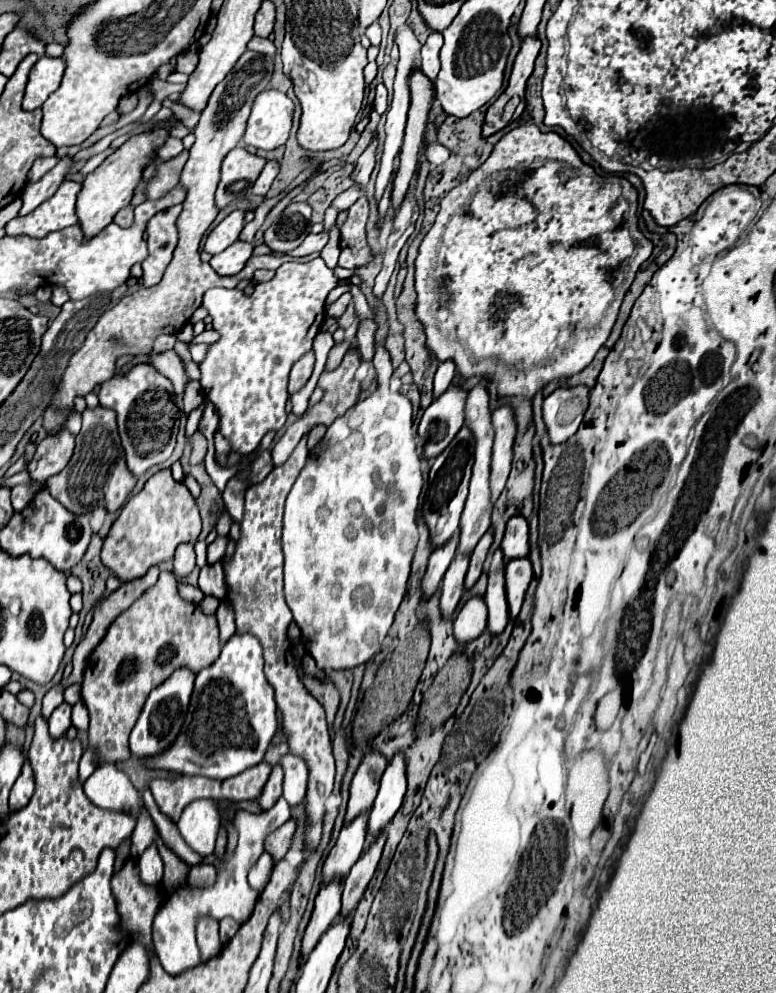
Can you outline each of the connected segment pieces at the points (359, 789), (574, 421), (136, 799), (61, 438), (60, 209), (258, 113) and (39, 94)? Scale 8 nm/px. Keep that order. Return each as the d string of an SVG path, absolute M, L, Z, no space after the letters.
M370 752L364 756L350 784L350 800L348 800L344 824L352 822L356 816L366 814L372 808L372 802L376 798L378 784L386 766L388 762L380 752Z
M578 386L570 390L558 388L544 400L542 418L552 446L562 444L576 434L584 418L584 412L588 408L588 396L590 396L590 390L584 390L584 386Z
M102 764L84 782L86 796L100 808L120 808L126 814L138 818L144 802L140 792L134 788L130 778L116 770L114 764Z
M62 428L52 436L46 436L38 444L36 454L28 466L32 480L44 482L52 474L58 474L70 462L72 452L74 452L74 434L70 434L66 428Z
M64 180L56 194L42 202L34 212L26 216L16 216L6 224L6 234L28 234L32 238L42 238L48 232L68 228L78 222L76 216L76 196L82 184L74 180Z
M264 90L252 104L252 114L244 134L244 144L274 150L288 140L294 102L278 90Z
M46 56L40 58L30 70L22 108L24 110L40 108L46 102L46 98L60 86L62 74L64 74L62 58L46 58Z

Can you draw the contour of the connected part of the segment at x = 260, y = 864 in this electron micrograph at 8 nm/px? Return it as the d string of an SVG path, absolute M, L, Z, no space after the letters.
M264 852L258 858L258 862L252 866L252 870L248 872L248 882L256 892L262 892L266 888L270 874L272 874L272 868L274 868L272 864L274 864L274 858L268 852Z

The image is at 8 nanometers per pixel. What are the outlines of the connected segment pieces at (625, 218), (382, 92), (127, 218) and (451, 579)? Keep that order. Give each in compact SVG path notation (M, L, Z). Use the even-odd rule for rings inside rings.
M530 122L504 134L488 160L452 190L452 198L466 200L452 210L452 200L446 202L446 196L442 198L436 222L424 236L414 262L414 312L426 332L426 350L438 362L452 360L464 380L488 376L496 382L498 396L532 400L548 382L570 378L592 362L590 358L595 357L612 331L640 264L650 258L652 242L640 232L636 218L638 192L624 176L601 177L582 162L568 140L556 132L540 132ZM533 162L544 164L530 168ZM586 174L596 174L596 180ZM630 232L636 234L636 252Z
M384 84L376 86L373 109L378 114L382 114L386 110L386 88L384 88Z
M128 206L126 210L120 210L120 212L116 214L114 222L116 222L118 226L122 226L122 228L130 228L130 226L134 224L134 210L132 210L130 206Z
M454 558L448 572L444 574L442 588L440 588L440 614L448 618L454 608L458 606L458 600L464 594L464 574L468 570L468 558Z

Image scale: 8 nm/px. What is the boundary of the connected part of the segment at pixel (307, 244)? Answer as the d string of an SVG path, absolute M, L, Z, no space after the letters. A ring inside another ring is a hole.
M320 232L320 234L308 234L304 238L304 242L290 252L290 256L306 256L306 254L312 254L312 252L320 252L328 242L328 234L326 232Z

